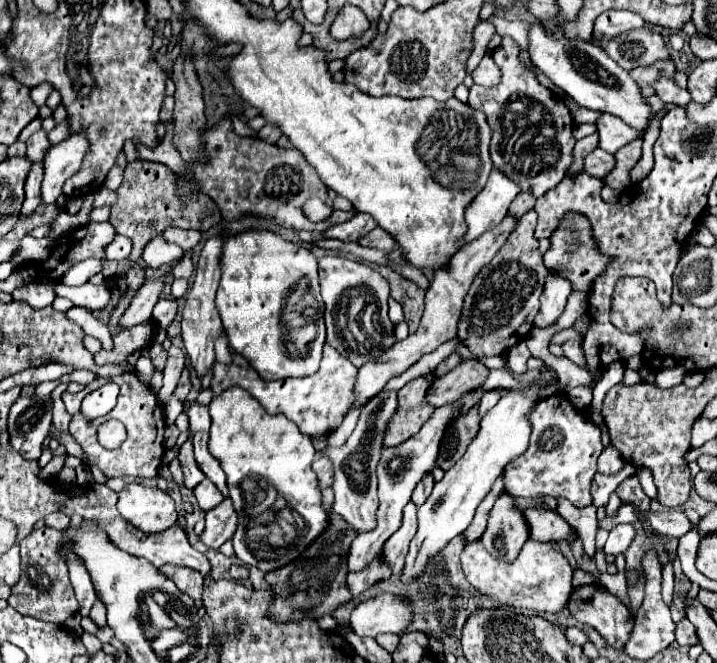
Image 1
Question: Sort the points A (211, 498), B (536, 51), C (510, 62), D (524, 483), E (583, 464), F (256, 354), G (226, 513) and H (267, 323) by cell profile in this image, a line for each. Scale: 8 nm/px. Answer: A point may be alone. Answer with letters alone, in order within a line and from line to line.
A
B
C
D E
F H
G

